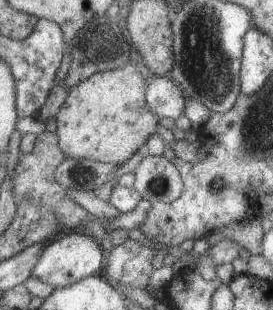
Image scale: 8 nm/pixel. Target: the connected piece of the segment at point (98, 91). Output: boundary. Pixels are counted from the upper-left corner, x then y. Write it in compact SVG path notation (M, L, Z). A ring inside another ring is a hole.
M133 66L95 74L88 80L73 86L66 104L57 116L58 133L68 157L94 159L120 166L128 162L138 151L146 151L149 140L158 132L162 117L154 112L147 98L149 86L146 76Z

